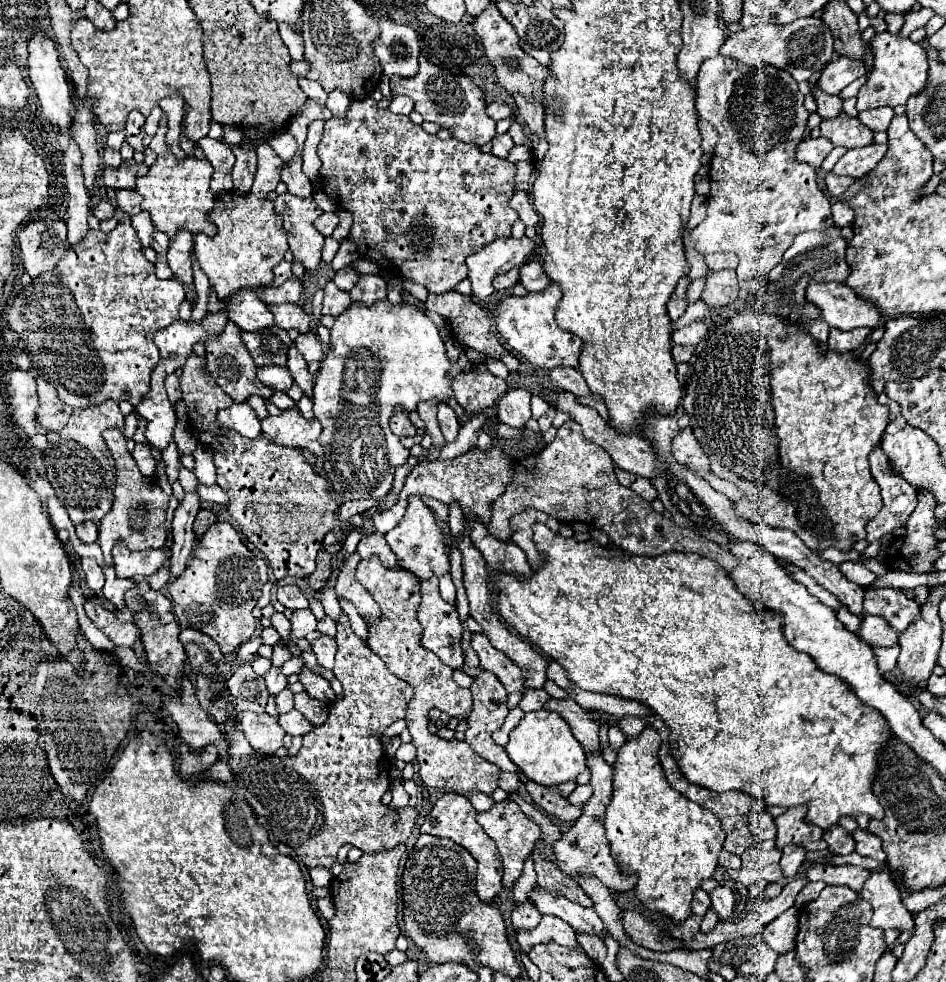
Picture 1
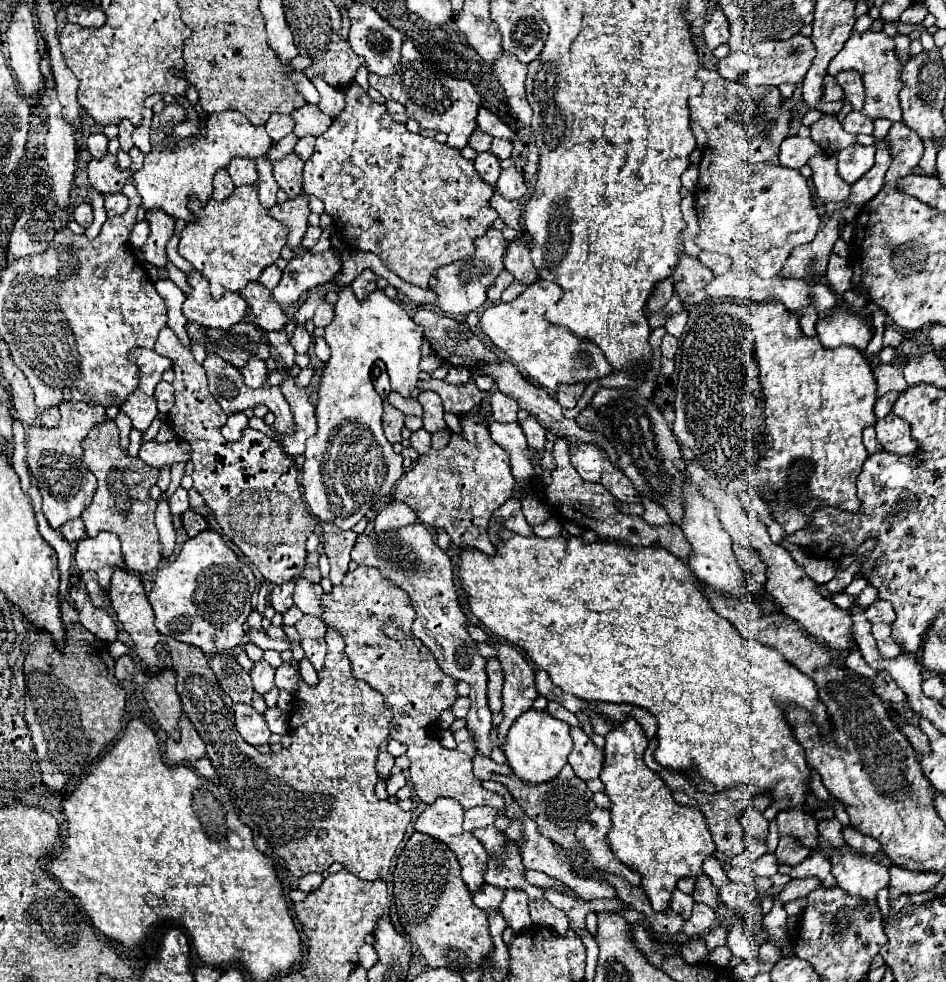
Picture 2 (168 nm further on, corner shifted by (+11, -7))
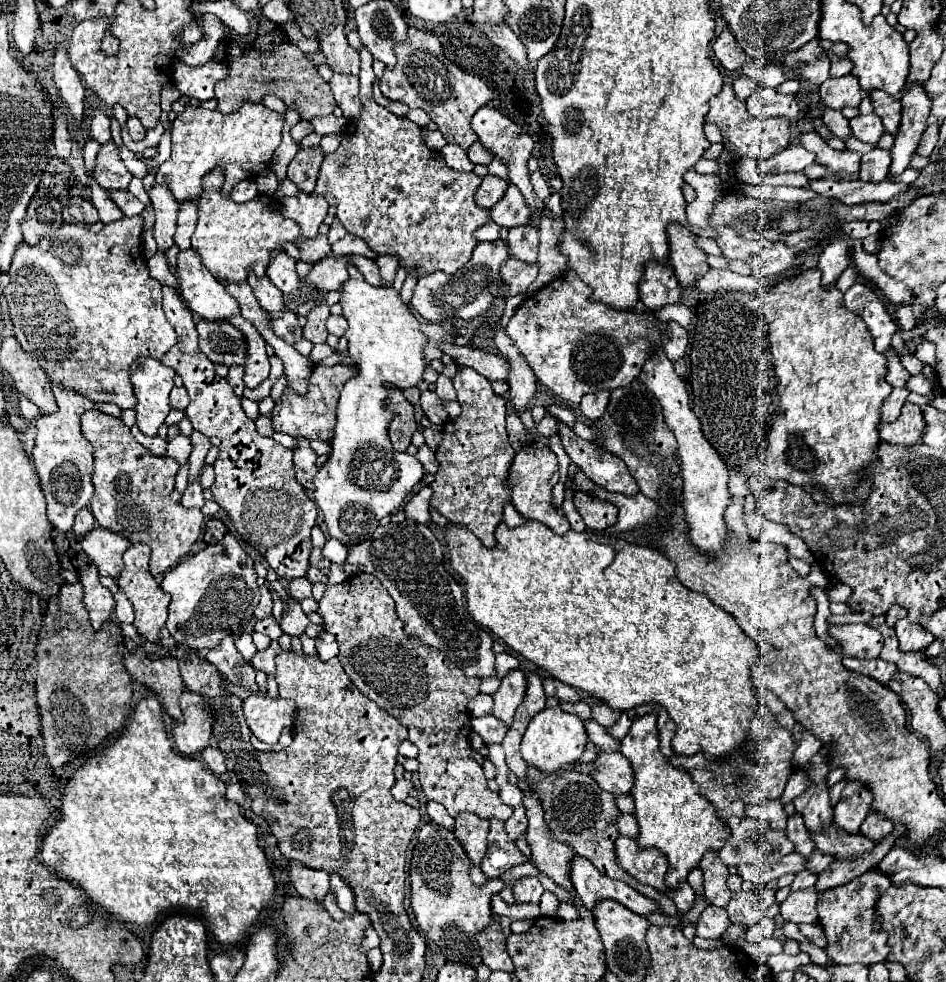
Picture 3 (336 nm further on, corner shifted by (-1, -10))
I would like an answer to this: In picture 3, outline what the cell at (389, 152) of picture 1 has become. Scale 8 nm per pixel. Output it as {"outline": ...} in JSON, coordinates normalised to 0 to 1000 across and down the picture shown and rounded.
{"outline":[[[387,47],[381,49],[381,61],[383,69],[378,79],[383,114],[378,120],[368,124],[366,132],[362,134],[357,153],[342,159],[332,196],[345,202],[347,208],[355,210],[355,220],[370,238],[383,242],[397,259],[412,259],[423,263],[423,271],[429,273],[431,279],[436,279],[436,275],[442,275],[442,283],[461,275],[480,279],[493,269],[505,248],[501,236],[507,230],[520,226],[518,214],[501,206],[501,198],[510,181],[501,175],[484,175],[476,171],[465,155],[450,149],[444,128],[438,128],[438,124],[431,120],[419,118],[410,110],[402,108],[393,98],[393,86],[397,79],[393,73],[395,59]]]}

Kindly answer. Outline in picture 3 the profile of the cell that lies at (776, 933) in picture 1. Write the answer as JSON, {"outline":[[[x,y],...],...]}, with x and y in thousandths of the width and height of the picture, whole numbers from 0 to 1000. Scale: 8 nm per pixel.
{"outline":[[[850,886],[850,888],[841,890],[839,898],[835,900],[835,906],[837,906],[837,908],[844,908],[844,906],[852,906],[854,902],[860,902],[863,894],[865,894],[865,890],[860,890],[860,888],[852,888],[852,886]]]}

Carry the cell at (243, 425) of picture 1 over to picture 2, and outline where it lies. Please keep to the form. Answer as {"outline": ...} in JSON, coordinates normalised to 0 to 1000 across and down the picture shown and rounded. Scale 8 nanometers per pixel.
{"outline":[[[254,419],[254,421],[247,421],[241,425],[241,431],[235,435],[235,443],[239,449],[252,449],[256,439],[260,437],[262,433],[262,425]]]}

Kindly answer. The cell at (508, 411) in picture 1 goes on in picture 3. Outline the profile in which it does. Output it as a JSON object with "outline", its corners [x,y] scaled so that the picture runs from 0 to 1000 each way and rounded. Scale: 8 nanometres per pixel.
{"outline":[[[531,334],[524,336],[522,348],[524,348],[524,354],[529,356],[529,360],[539,369],[539,385],[537,385],[539,403],[537,403],[537,409],[545,420],[554,420],[554,418],[558,418],[558,411],[564,405],[567,383],[560,377],[554,363],[541,350],[541,346],[533,340]]]}

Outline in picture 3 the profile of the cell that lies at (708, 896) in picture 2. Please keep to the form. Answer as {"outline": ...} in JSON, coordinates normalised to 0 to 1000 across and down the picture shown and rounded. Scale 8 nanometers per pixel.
{"outline":[[[746,868],[742,878],[740,878],[740,886],[744,888],[744,912],[751,921],[759,923],[759,925],[767,925],[774,908],[767,902],[767,892],[770,892],[770,884],[763,880],[763,876],[759,874],[757,868]]]}

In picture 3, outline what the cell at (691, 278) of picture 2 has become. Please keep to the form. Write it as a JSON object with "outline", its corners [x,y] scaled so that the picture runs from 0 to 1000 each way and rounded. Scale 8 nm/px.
{"outline":[[[708,230],[708,269],[712,273],[712,279],[717,281],[719,291],[723,293],[736,293],[734,287],[751,275],[746,267],[746,259],[736,253],[734,248],[736,240],[723,232],[723,230]]]}

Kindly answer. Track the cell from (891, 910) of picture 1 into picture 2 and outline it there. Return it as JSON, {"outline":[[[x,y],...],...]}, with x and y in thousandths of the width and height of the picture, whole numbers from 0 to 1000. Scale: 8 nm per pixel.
{"outline":[[[865,854],[865,865],[873,869],[879,879],[879,891],[886,903],[899,911],[907,911],[915,918],[926,918],[926,907],[937,903],[941,897],[939,883],[930,881],[924,871],[907,871],[899,863],[877,863],[873,854]]]}

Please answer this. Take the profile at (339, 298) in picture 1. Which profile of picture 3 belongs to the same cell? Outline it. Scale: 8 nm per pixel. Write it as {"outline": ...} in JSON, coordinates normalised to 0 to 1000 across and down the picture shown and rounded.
{"outline":[[[349,322],[347,328],[345,328],[347,338],[355,340],[355,342],[362,342],[366,338],[366,332],[368,332],[368,328],[366,328],[364,322]]]}

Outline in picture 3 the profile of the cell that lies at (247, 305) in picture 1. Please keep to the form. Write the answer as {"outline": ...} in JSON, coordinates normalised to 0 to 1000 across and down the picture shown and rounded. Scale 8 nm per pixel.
{"outline":[[[203,253],[188,259],[186,283],[199,314],[216,326],[239,328],[254,320],[252,305],[239,297],[237,289],[233,289],[218,271],[214,271],[214,265]]]}

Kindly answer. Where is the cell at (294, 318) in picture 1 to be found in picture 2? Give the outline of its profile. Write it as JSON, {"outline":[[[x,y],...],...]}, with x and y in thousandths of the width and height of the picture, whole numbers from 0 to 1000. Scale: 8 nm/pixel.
{"outline":[[[273,286],[262,288],[254,296],[254,300],[260,304],[260,309],[264,311],[273,325],[273,331],[279,337],[296,337],[304,329],[304,323],[300,321],[296,311],[288,304],[288,296],[277,292]]]}

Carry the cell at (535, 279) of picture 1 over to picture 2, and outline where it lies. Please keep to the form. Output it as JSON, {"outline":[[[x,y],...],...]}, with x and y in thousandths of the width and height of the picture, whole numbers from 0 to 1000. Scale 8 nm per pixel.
{"outline":[[[539,245],[533,260],[533,272],[543,280],[545,286],[552,286],[556,290],[564,288],[569,284],[569,278],[560,264],[560,254],[550,245]]]}

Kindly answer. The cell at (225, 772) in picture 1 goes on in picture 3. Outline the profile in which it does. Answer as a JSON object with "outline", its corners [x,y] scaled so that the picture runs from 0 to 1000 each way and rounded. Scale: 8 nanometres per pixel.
{"outline":[[[224,758],[224,760],[216,762],[216,764],[214,764],[214,772],[216,772],[218,782],[220,782],[222,786],[226,786],[228,790],[233,790],[233,788],[237,788],[237,786],[239,786],[237,770],[235,770],[235,766],[228,762],[228,758]]]}

